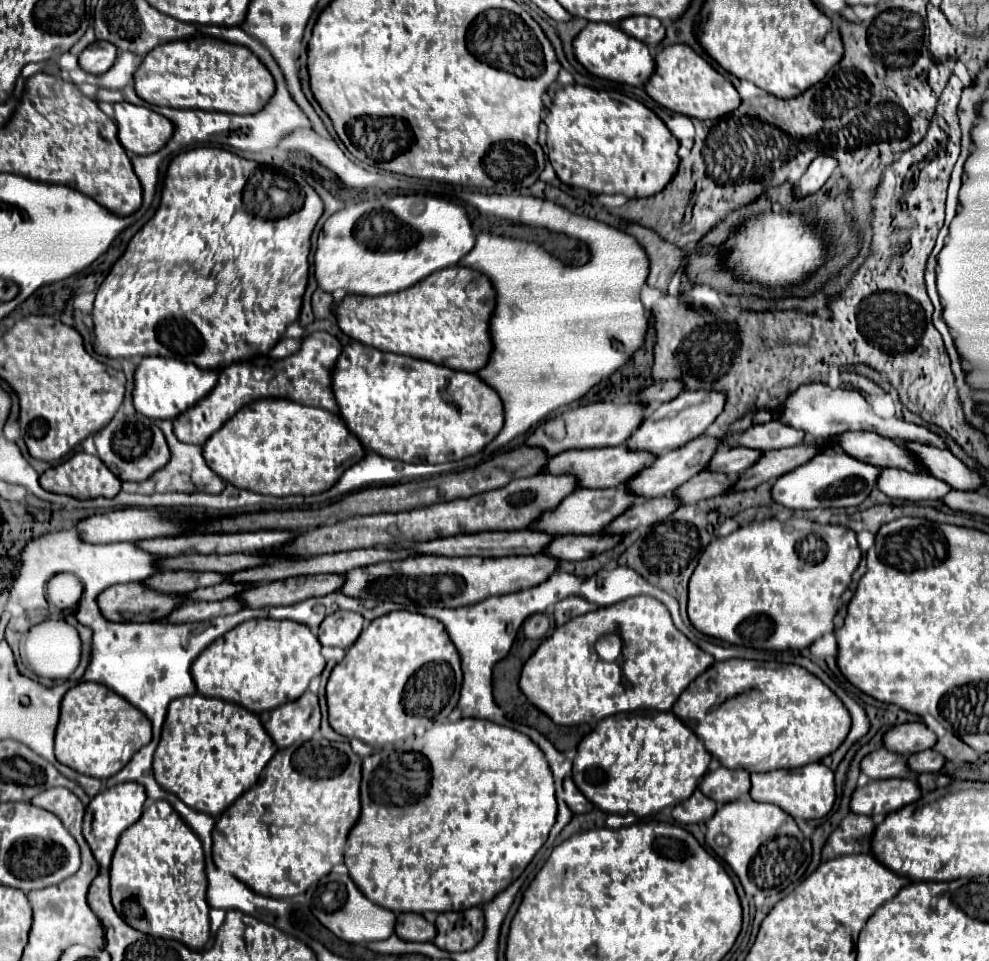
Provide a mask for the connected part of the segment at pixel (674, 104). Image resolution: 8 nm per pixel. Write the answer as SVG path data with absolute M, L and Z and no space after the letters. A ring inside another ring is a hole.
M673 44L663 48L655 56L655 74L647 82L647 94L663 104L665 108L697 118L719 118L727 112L733 112L741 104L741 96L731 84L729 78L719 74L703 56L699 56L691 46L687 44Z

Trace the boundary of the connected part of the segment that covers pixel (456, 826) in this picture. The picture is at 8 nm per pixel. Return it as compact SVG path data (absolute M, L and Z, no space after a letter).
M458 708L447 716L447 722L437 722L429 728L417 726L411 736L385 745L373 746L379 750L373 752L371 756L363 758L361 816L359 816L357 824L351 828L347 844L345 844L345 866L349 870L349 876L357 884L357 888L371 902L375 902L391 912L417 912L417 914L423 914L425 910L449 912L449 910L481 906L481 904L487 904L489 900L493 900L499 892L503 892L503 888L507 888L511 882L515 882L523 874L523 870L533 860L537 850L545 844L549 830L555 824L555 816L557 816L555 782L551 776L551 768L547 764L547 758L543 756L543 750L529 736L525 736L517 730L499 726L489 720L465 718Z

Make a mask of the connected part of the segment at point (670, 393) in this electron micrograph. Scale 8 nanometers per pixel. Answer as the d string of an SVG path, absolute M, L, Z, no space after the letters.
M665 380L665 382L655 382L653 386L645 388L641 392L641 400L649 406L657 406L663 402L673 400L675 396L679 396L679 392L683 390L683 380Z

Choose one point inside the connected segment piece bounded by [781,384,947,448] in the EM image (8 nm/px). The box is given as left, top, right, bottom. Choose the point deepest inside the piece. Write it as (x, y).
(821, 412)

